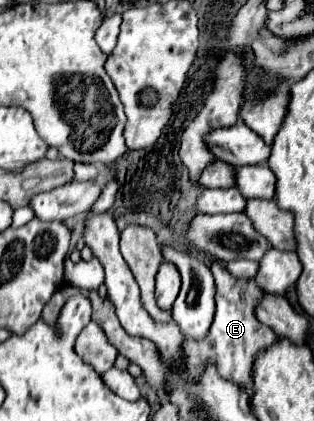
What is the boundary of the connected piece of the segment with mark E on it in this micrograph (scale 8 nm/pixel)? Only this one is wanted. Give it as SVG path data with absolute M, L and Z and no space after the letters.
M223 264L211 266L211 272L213 272L213 278L215 278L215 286L217 286L215 320L213 320L209 334L203 340L197 340L197 342L185 340L183 342L183 350L187 354L189 376L195 380L201 374L205 360L213 360L223 378L239 382L245 388L245 392L251 394L253 358L261 348L267 348L269 344L273 344L277 340L275 332L269 326L261 324L253 314L253 308L259 304L263 290L259 290L255 282L239 282L237 278L231 278L229 272L223 268Z

